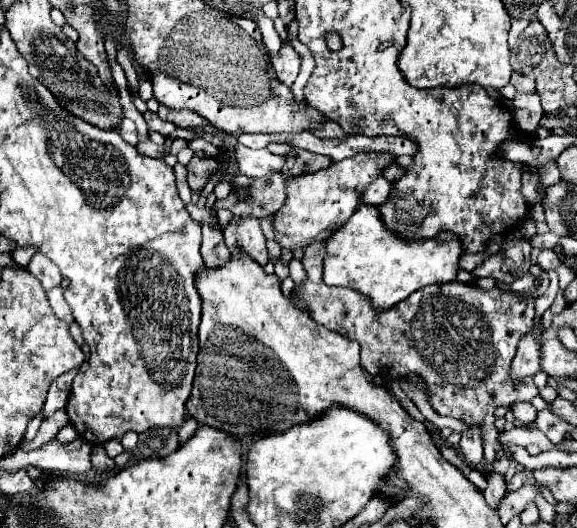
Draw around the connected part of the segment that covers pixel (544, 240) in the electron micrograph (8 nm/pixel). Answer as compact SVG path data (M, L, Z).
M547 232L547 234L537 234L533 240L529 240L535 248L557 248L559 246L559 240L561 236L553 234L553 232Z

